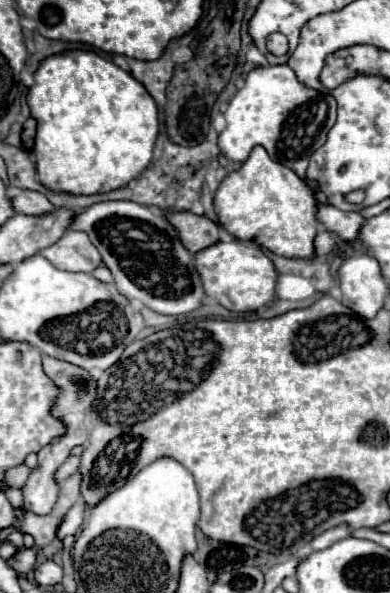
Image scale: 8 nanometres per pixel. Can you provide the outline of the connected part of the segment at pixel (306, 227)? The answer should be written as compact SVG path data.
M261 146L253 148L253 152L241 164L239 170L229 172L221 180L221 184L219 184L219 188L215 190L215 196L213 196L213 208L215 208L215 214L221 222L221 226L241 242L253 240L261 248L267 248L273 254L287 256L287 258L311 258L315 254L313 240L315 240L319 222L315 218L317 200L313 198L313 190L293 170L285 168L283 164L273 162L267 156L265 148L261 148Z

